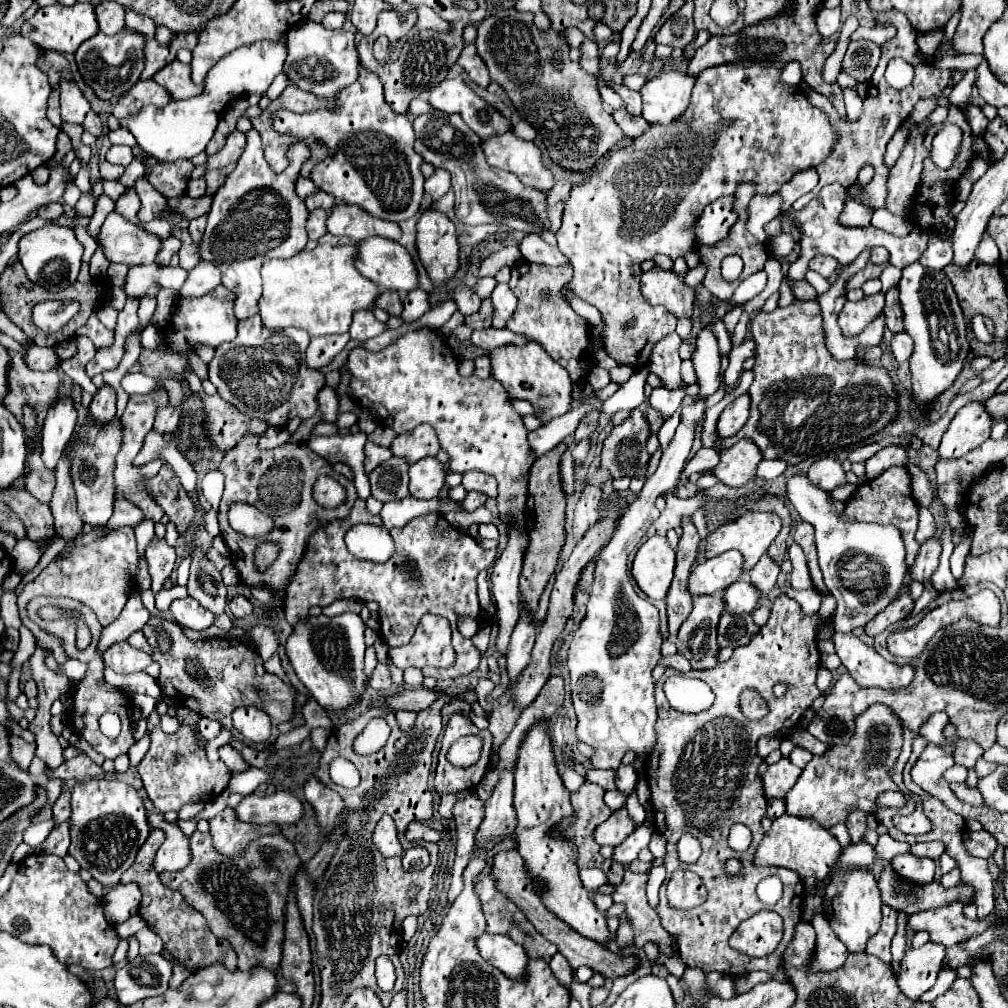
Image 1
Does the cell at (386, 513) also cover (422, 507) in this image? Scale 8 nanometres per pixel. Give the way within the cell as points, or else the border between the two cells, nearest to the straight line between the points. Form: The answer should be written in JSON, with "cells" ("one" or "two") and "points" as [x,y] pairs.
{"cells":"one","points":[[404,510]]}

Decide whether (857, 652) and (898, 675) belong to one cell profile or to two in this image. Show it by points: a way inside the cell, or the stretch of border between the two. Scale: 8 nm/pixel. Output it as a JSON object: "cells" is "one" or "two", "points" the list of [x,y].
{"cells":"one","points":[[886,676]]}

